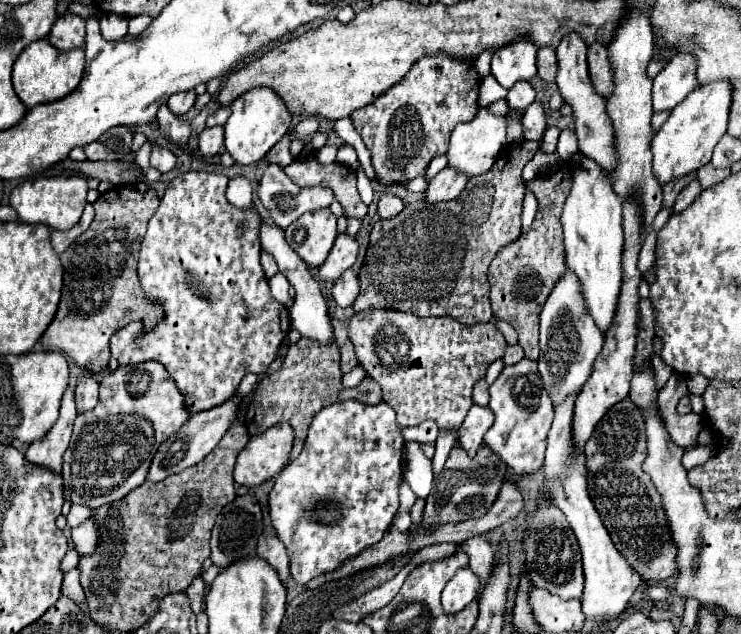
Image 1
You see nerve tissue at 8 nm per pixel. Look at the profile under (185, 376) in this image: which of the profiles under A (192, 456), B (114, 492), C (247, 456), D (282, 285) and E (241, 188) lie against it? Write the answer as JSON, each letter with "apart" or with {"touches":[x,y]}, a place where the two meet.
{"A":{"touches":[214,405]},"B":{"touches":[171,377]},"C":"apart","D":{"touches":[275,297]},"E":{"touches":[231,202]}}

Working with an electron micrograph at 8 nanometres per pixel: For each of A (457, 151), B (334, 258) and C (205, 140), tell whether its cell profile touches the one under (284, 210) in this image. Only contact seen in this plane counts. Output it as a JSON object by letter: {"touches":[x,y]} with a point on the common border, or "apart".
{"A":"apart","B":"apart","C":"apart"}

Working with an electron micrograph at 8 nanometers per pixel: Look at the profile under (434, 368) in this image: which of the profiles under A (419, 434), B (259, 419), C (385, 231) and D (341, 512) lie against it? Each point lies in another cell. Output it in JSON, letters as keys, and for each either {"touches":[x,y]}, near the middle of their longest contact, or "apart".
{"A":{"touches":[421,423]},"B":{"touches":[378,384]},"C":{"touches":[421,316]},"D":{"touches":[393,411]}}

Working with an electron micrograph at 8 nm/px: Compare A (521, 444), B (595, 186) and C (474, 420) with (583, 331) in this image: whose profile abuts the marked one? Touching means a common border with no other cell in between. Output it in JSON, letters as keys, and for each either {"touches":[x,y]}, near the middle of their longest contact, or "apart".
{"A":{"touches":[543,384]},"B":{"touches":[583,302]},"C":"apart"}

